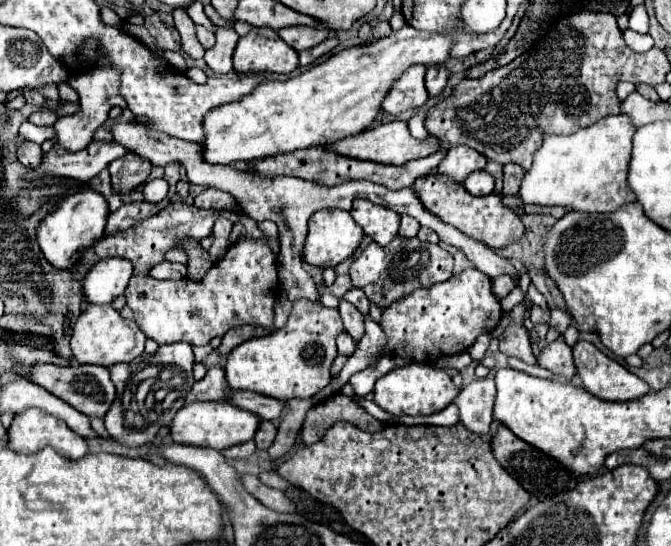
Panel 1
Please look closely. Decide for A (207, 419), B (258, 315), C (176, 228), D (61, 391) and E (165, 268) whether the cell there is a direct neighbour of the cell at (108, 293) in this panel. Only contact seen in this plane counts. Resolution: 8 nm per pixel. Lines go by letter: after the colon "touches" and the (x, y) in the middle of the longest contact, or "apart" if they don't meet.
A: apart
B: touches (127, 284)
C: touches (110, 257)
D: apart
E: apart

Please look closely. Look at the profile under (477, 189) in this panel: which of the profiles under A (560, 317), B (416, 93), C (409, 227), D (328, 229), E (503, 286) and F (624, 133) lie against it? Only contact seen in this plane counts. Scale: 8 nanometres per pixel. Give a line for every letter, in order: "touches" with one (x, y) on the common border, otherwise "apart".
A: apart
B: apart
C: apart
D: apart
E: apart
F: apart

